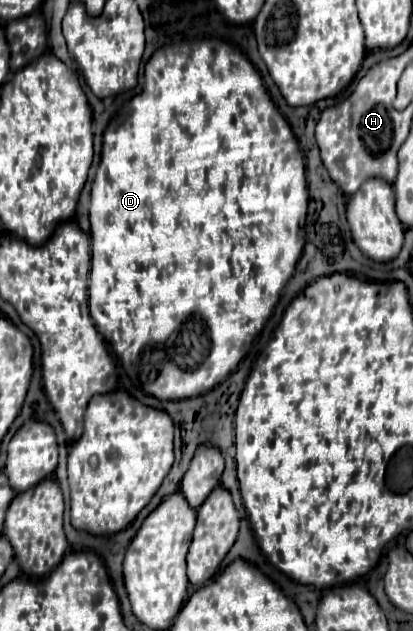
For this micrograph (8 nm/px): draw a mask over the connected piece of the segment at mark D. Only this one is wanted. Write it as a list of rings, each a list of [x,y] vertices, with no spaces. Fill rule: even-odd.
[[[204,39],[204,41],[190,41],[190,43],[162,47],[146,63],[144,79],[146,79],[144,91],[136,95],[110,121],[108,129],[104,131],[102,161],[96,171],[96,179],[92,183],[92,201],[90,201],[92,269],[90,269],[90,285],[88,285],[88,305],[98,333],[112,345],[130,381],[156,399],[178,401],[178,399],[190,399],[206,391],[212,391],[212,387],[216,387],[230,373],[234,373],[238,363],[244,357],[242,347],[254,341],[256,335],[264,329],[266,321],[270,319],[280,299],[284,285],[294,275],[294,267],[306,245],[304,225],[306,225],[309,194],[304,155],[298,147],[298,141],[290,125],[286,123],[286,119],[270,101],[258,71],[252,67],[248,57],[238,47],[232,47],[220,39]],[[192,315],[200,315],[206,321],[206,325],[212,329],[212,351],[208,359],[196,369],[178,369],[178,365],[172,361],[166,361],[162,369],[156,369],[154,363],[150,361],[154,355],[154,345],[158,345],[160,339],[170,339],[170,335],[174,337],[180,325]]]

